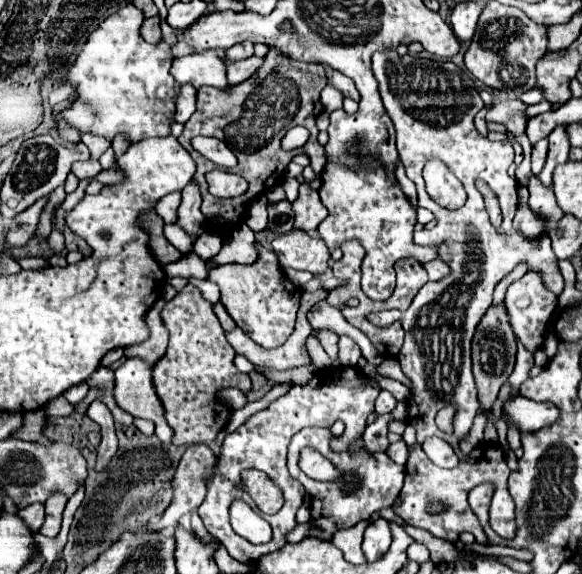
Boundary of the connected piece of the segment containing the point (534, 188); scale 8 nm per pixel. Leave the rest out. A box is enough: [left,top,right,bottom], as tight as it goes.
[528,175,564,235]

